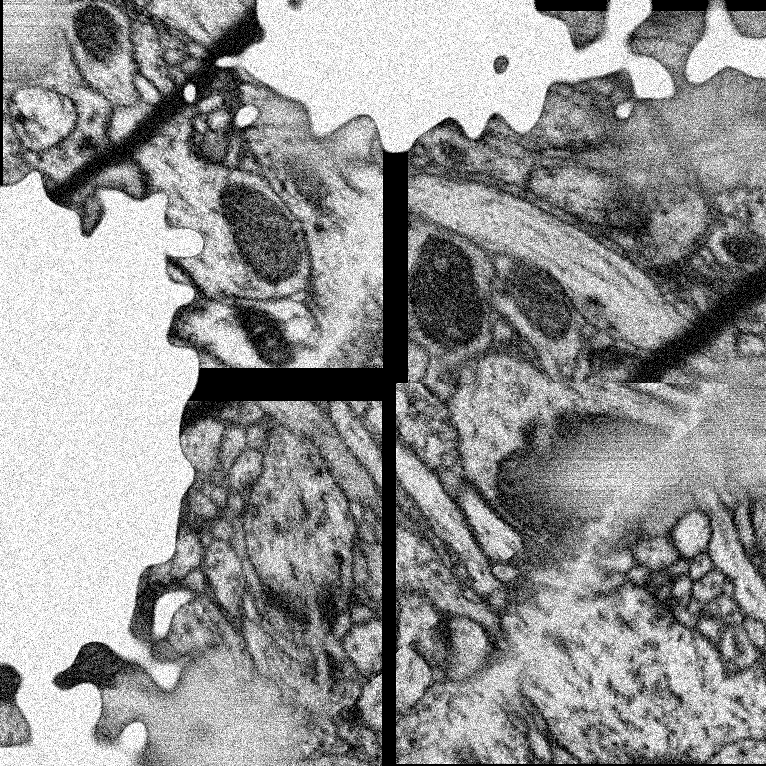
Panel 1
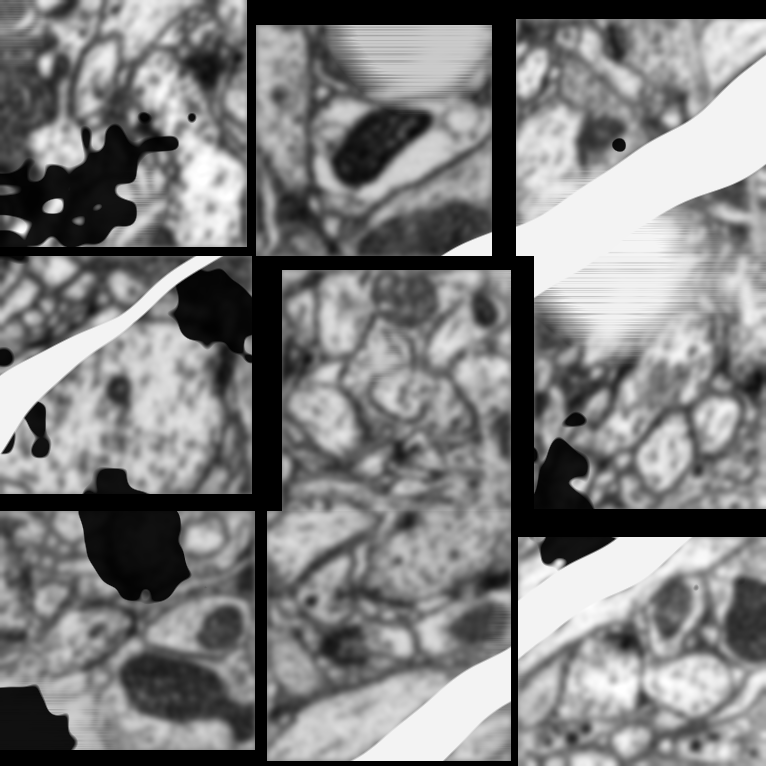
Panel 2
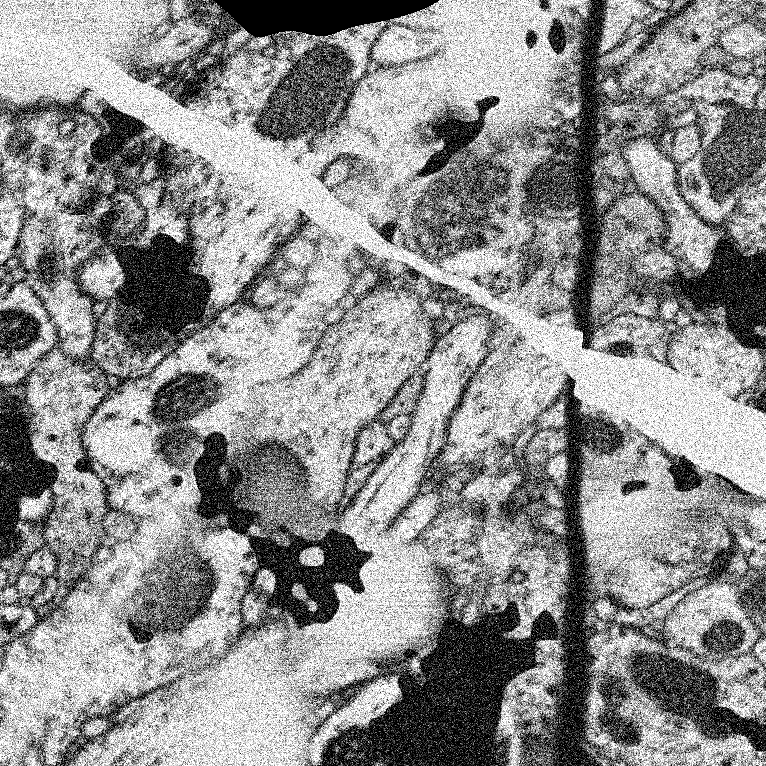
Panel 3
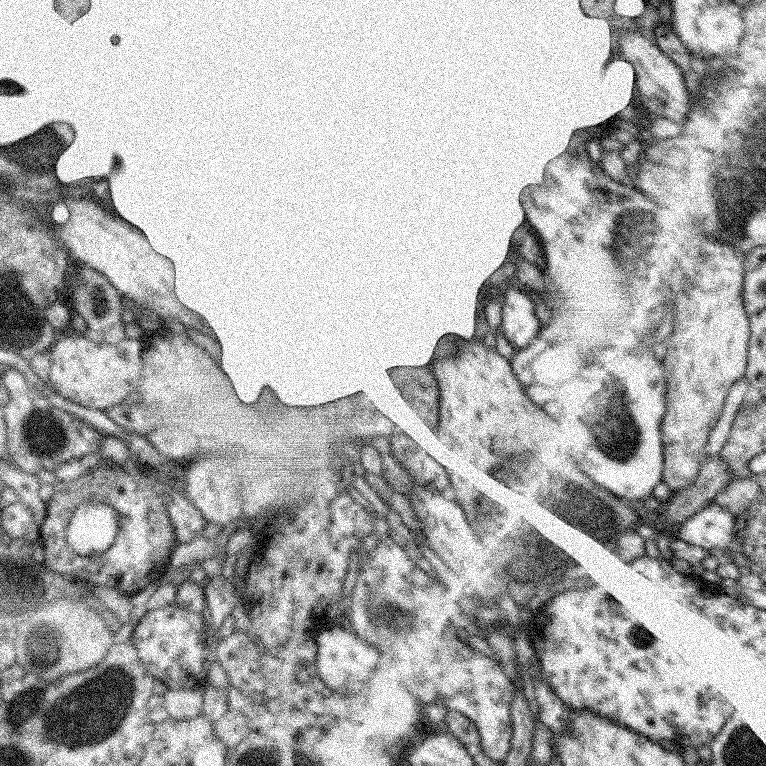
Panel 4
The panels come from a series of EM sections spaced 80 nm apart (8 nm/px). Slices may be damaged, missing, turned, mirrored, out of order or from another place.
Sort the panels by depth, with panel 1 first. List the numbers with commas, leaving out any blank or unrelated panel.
1, 2, 4, 3

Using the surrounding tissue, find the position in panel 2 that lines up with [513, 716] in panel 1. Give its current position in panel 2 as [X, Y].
[242, 465]

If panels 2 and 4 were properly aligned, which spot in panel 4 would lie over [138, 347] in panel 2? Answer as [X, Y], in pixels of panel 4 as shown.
[617, 610]

